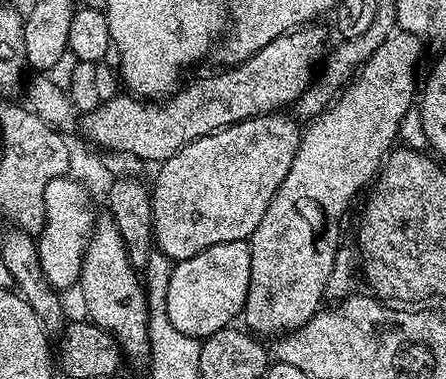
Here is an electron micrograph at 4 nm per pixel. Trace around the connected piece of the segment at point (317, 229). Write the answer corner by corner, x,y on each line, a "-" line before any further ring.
401,31
393,32
362,64
353,80
341,90
342,98
340,93
329,111
313,118
307,124
310,126
301,130
292,167
288,167
284,183
280,183
272,203
268,203
268,211
264,211
260,227
256,227
256,231
248,239
250,286
240,317
241,320
246,320
245,328
251,334
273,338
275,335
293,333
295,329
308,323
308,319
316,316
323,304
322,292
328,289
330,276
334,273
334,263
338,260
338,236
342,233
342,216
345,215
350,200
375,180
384,158
399,140
401,120
415,104
414,72
417,71
418,60
422,57
422,45
424,41
421,37

